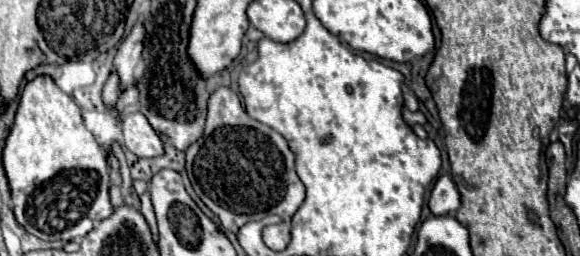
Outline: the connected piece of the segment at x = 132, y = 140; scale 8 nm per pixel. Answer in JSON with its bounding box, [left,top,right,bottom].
[122,111,164,157]

